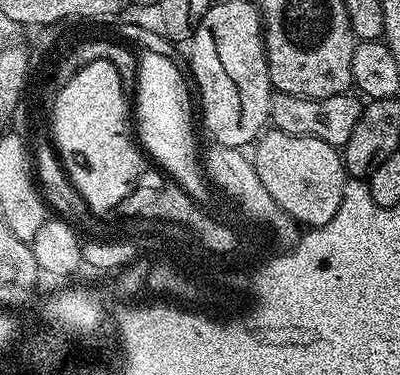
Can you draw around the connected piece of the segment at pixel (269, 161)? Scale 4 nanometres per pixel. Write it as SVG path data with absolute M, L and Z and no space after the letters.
M271 128L254 143L253 163L261 184L269 195L296 223L305 223L306 227L318 228L327 226L333 216L337 216L337 208L341 208L341 200L349 193L349 175L343 166L343 155L338 149L325 140L317 140L309 136L289 136L285 132Z

